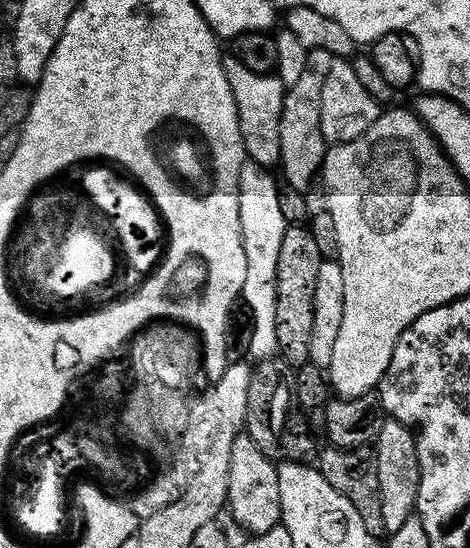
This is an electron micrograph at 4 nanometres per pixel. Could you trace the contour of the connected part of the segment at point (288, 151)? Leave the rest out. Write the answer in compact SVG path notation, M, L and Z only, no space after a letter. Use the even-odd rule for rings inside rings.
M308 50L305 68L298 77L297 84L286 87L281 108L281 156L279 166L283 170L282 181L299 191L306 191L311 181L316 181L320 173L323 156L329 149L321 132L321 87L325 76L329 76L332 60L329 52Z

